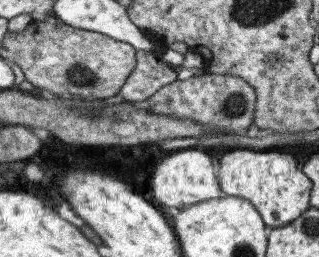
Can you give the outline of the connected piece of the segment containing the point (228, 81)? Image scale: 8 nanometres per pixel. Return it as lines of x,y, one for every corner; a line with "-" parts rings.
202,72
201,75
192,75
186,80
176,79
161,86
146,99
146,104
151,113
168,115
175,119
190,119
228,134
243,133
253,123
255,100
255,90
240,77

